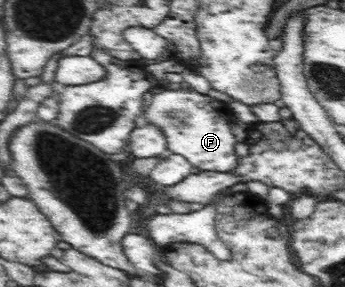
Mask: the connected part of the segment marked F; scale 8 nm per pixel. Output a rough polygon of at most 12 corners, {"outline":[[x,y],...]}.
{"outline":[[162,88],[142,109],[168,153],[201,171],[238,163],[230,109]]}

